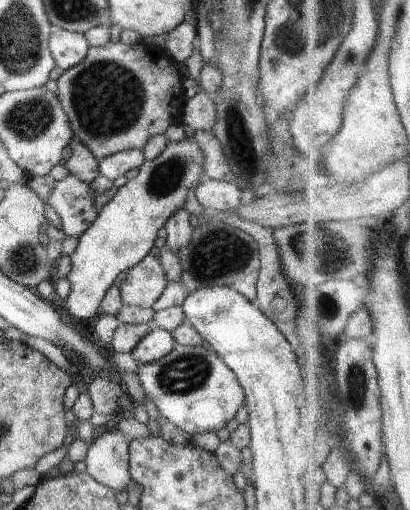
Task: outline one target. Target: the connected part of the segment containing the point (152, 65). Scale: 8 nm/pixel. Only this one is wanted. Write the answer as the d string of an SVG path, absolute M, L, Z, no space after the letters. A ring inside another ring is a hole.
M108 41L104 46L90 47L85 59L62 71L56 80L58 89L55 94L69 117L75 139L83 143L97 160L101 160L129 149L143 151L154 134L165 133L171 124L181 125L184 122L182 108L187 99L182 81L179 64L167 55L165 49L143 41L136 44Z

